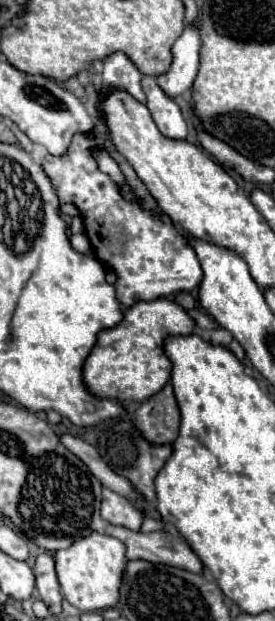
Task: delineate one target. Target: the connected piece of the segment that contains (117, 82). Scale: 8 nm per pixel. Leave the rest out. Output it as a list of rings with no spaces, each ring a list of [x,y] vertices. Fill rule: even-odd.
[[[116,51],[112,55],[108,55],[104,59],[104,91],[110,91],[112,87],[120,87],[126,89],[130,95],[134,95],[134,99],[146,103],[144,91],[140,87],[140,79],[142,73],[138,71],[138,67],[130,61],[130,57],[122,51]]]

